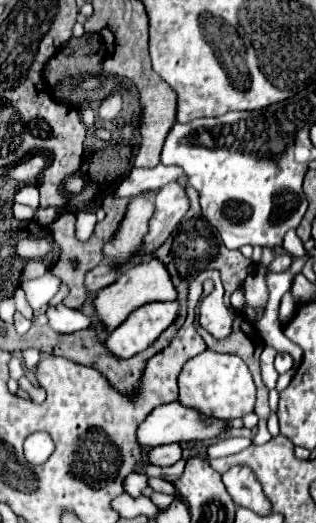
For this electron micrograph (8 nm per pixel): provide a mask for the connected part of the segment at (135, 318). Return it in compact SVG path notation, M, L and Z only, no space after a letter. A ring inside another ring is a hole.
M153 302L137 308L119 328L107 336L107 350L121 358L131 358L147 350L177 318L177 308L177 302Z

